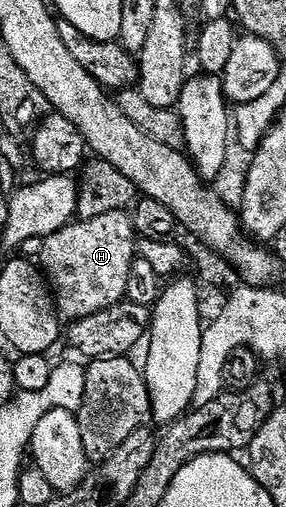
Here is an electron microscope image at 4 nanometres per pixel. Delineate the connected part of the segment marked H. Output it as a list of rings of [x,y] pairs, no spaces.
[[[118,210],[87,221],[78,219],[42,243],[40,268],[63,318],[77,319],[104,311],[123,300],[128,271],[136,256],[136,234],[129,212]]]

